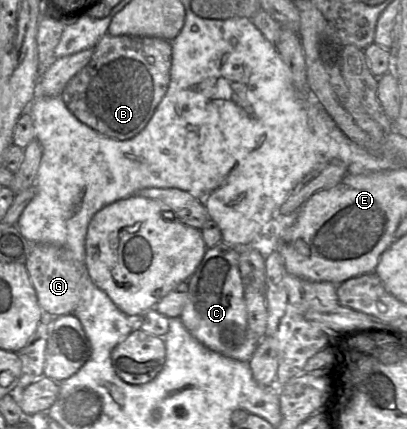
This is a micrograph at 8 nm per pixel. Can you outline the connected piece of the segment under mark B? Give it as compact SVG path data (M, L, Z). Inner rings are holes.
M101 37L89 63L73 76L61 93L71 113L96 132L127 140L144 129L165 96L172 65L171 42L154 37Z

